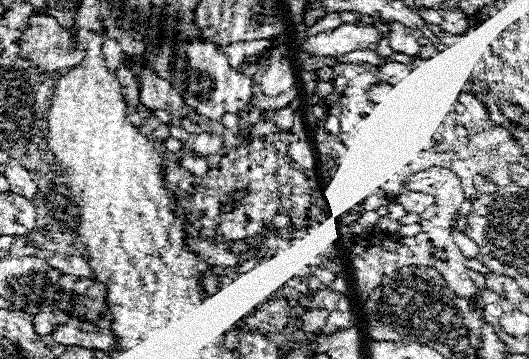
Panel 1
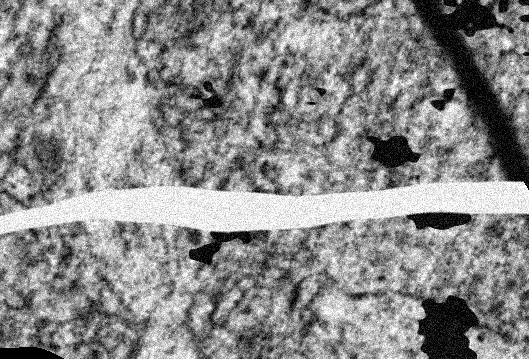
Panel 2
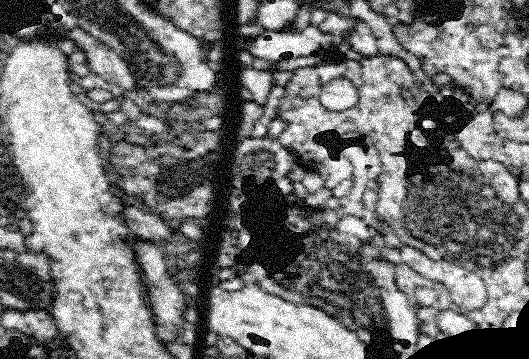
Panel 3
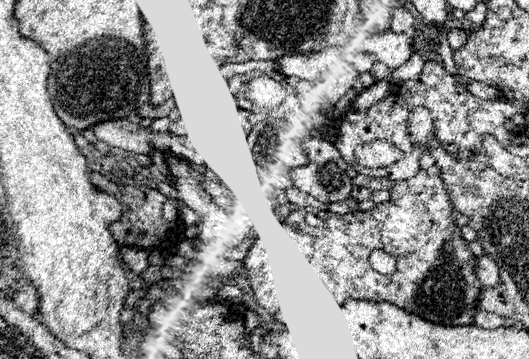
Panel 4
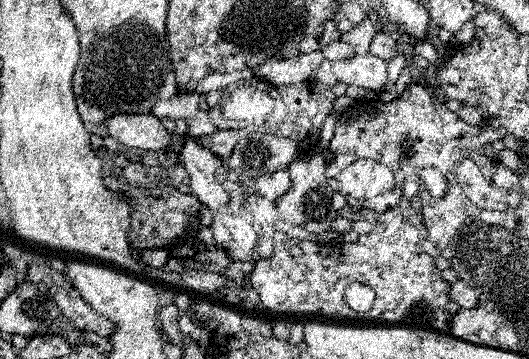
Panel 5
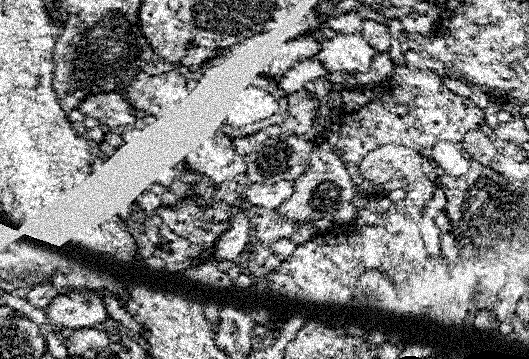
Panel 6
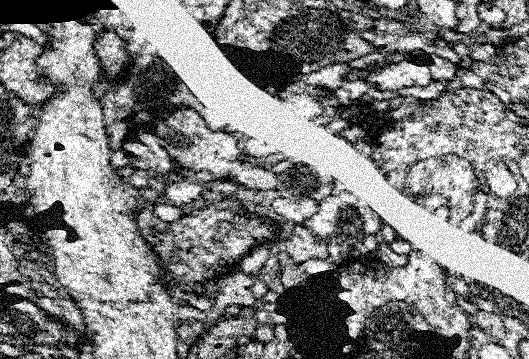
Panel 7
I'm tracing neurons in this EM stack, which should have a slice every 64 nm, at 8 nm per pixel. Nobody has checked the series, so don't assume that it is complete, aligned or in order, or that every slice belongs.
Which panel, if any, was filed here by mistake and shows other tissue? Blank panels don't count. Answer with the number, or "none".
none

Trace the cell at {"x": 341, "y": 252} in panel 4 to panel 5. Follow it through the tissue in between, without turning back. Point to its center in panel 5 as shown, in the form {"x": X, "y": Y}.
{"x": 305, "y": 295}

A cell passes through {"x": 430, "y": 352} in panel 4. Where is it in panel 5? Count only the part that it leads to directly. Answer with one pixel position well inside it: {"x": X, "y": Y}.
{"x": 401, "y": 356}

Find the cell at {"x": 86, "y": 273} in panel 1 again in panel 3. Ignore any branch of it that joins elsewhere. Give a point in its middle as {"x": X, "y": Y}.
{"x": 10, "y": 240}

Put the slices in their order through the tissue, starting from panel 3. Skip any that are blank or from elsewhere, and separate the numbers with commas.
3, 1, 7, 6, 2, 5, 4

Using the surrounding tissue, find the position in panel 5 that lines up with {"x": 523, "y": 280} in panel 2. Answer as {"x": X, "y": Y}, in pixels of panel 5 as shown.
{"x": 464, "y": 303}

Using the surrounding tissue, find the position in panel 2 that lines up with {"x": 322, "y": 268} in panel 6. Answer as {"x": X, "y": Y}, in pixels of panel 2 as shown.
{"x": 369, "y": 234}

